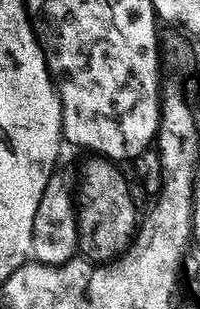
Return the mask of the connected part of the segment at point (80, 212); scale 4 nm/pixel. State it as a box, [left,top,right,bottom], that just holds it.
[76,156,140,264]

